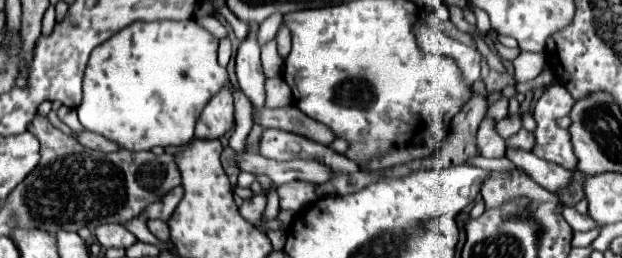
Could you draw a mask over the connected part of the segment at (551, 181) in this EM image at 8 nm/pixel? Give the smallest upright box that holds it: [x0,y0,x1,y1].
[506,150,574,194]

